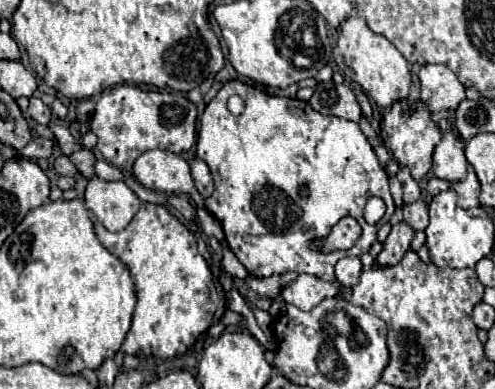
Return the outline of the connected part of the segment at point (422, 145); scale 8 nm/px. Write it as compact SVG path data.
M403 99L399 103L393 103L393 107L389 107L389 111L385 113L383 121L385 121L385 133L387 133L387 147L391 149L393 157L397 159L399 165L409 167L415 181L421 181L431 169L431 155L435 145L443 137L443 131L431 119L431 113L427 111L427 107L423 107L421 101Z

